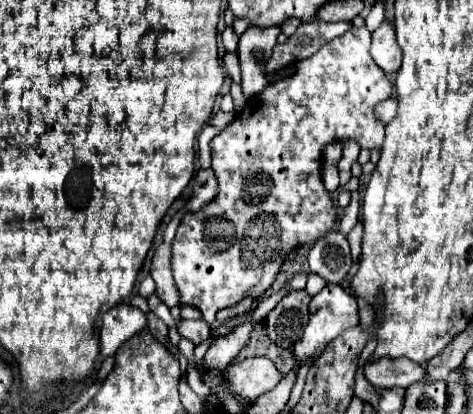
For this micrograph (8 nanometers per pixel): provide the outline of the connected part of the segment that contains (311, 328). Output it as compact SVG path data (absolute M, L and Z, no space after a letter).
M325 285L325 289L321 293L317 293L311 303L309 303L309 323L307 329L303 333L303 337L299 341L295 341L295 345L291 345L291 353L295 355L295 359L305 365L305 363L315 363L319 359L319 355L323 353L323 349L335 339L339 337L339 333L357 327L359 325L359 307L357 307L357 299L347 293L341 285Z

